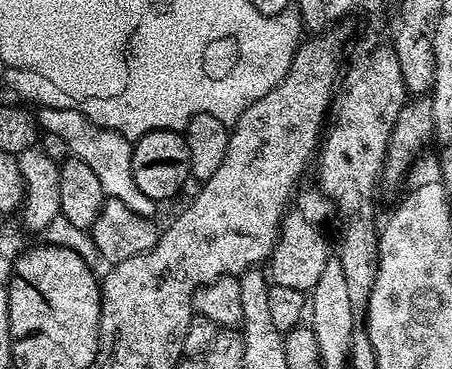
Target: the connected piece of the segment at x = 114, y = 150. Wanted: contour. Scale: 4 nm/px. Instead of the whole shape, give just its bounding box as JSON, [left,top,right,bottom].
[35,106,158,218]

